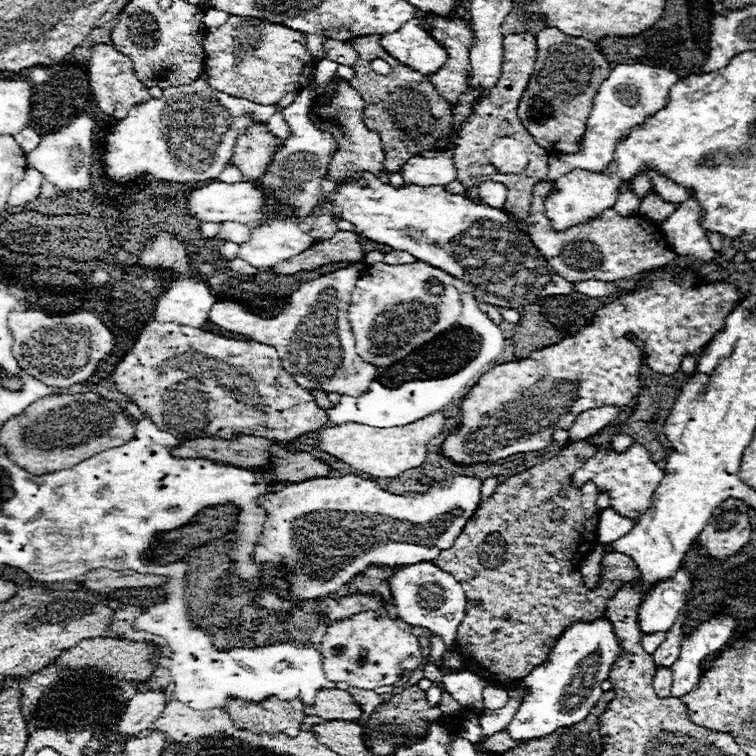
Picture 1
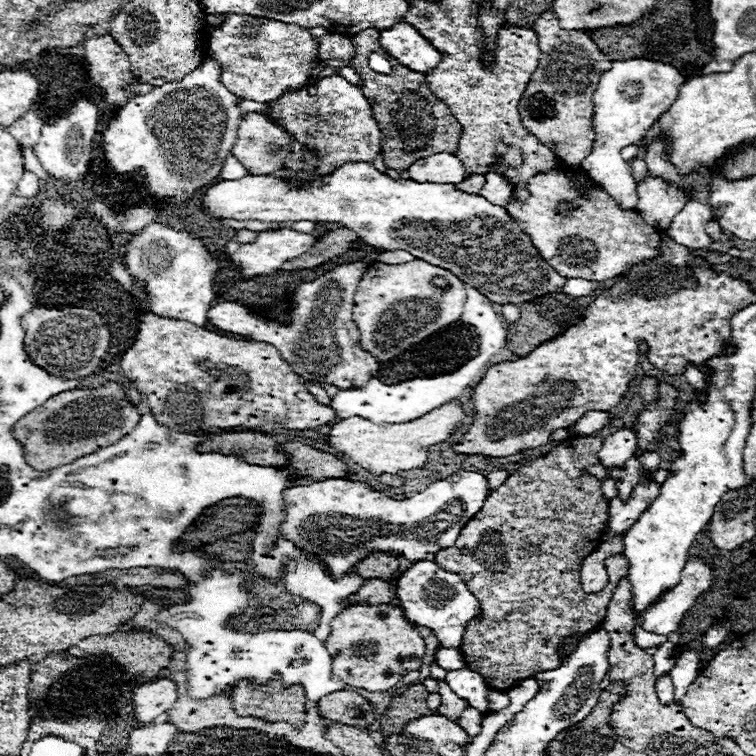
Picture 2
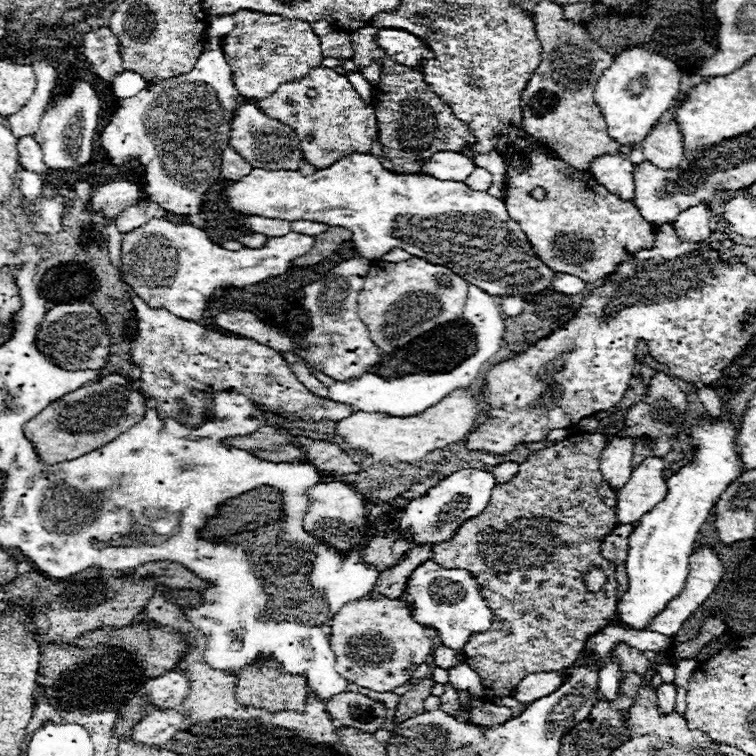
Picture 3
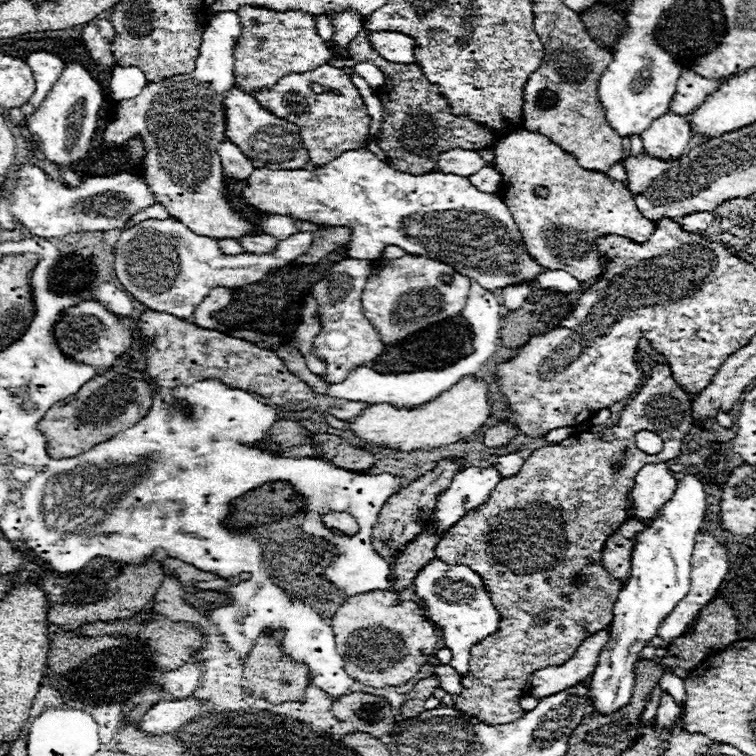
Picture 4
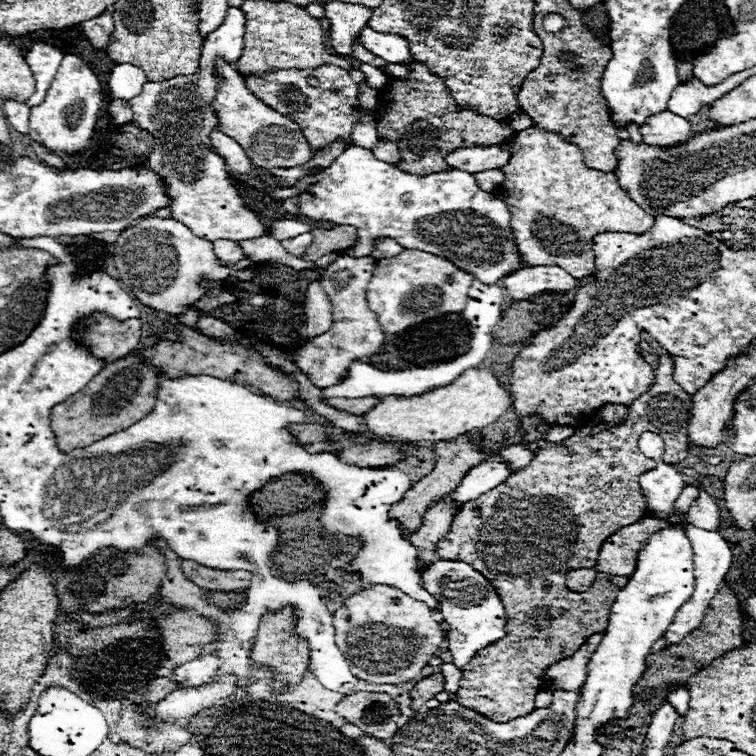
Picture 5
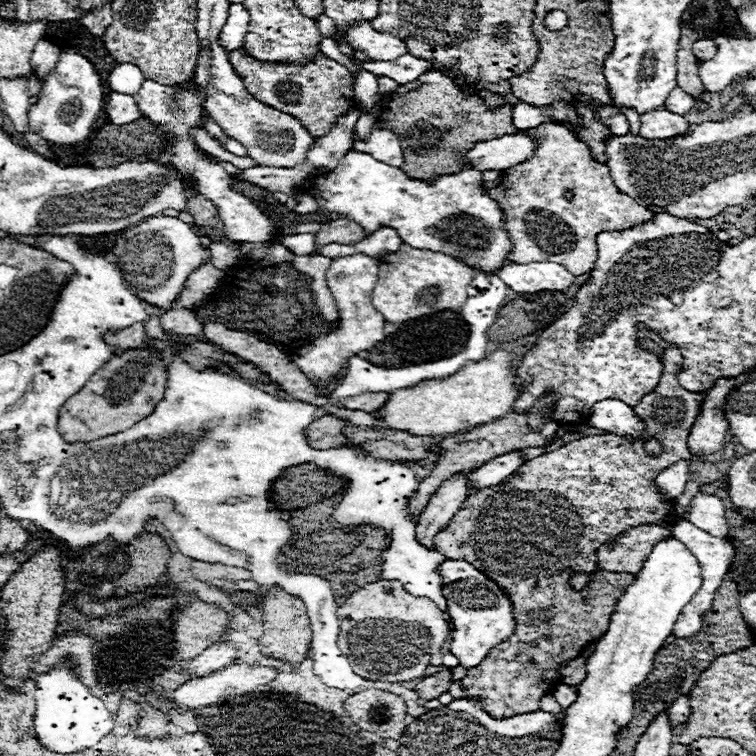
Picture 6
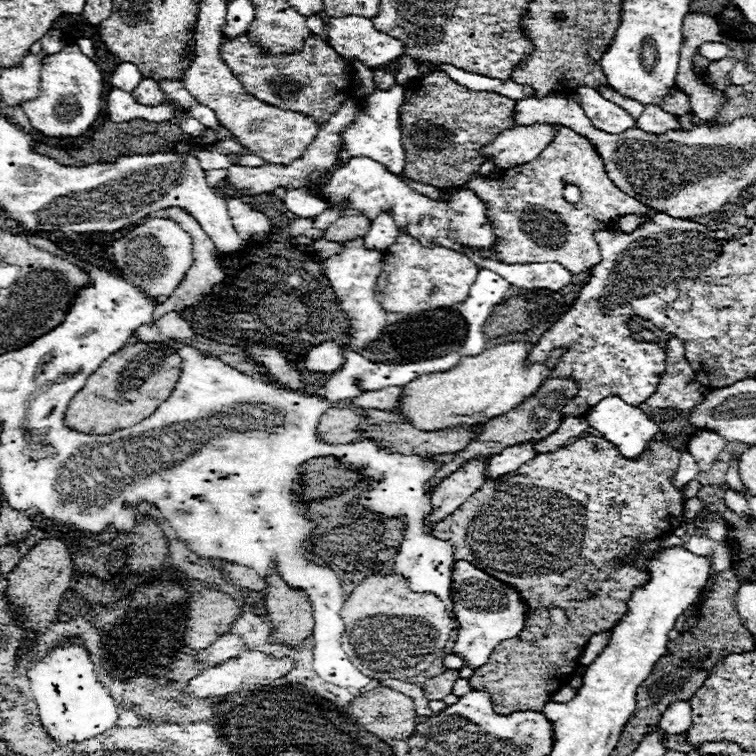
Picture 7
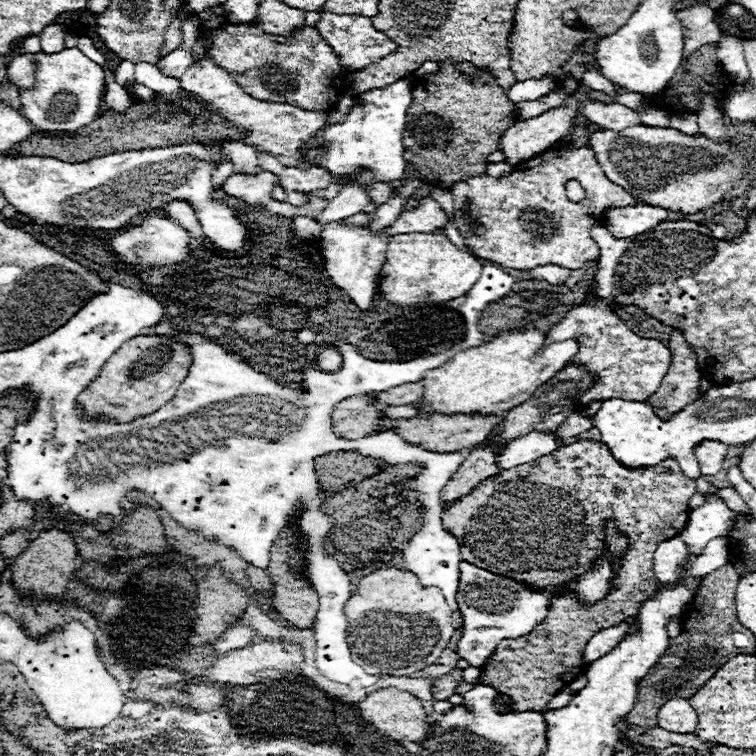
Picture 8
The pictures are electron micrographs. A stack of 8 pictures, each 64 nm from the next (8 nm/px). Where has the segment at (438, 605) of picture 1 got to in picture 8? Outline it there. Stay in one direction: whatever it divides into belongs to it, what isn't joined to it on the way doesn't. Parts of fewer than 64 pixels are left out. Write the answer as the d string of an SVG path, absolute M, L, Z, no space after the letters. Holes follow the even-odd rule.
M470 562L460 564L460 590L456 592L458 610L462 614L462 638L458 640L458 656L468 660L473 667L481 667L488 662L496 644L508 638L528 634L538 622L544 620L548 612L550 594L532 592L524 584L490 574Z

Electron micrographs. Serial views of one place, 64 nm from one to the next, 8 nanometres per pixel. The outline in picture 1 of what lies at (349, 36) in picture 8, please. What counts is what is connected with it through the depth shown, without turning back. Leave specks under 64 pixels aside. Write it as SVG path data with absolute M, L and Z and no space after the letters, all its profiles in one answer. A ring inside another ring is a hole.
M412 18L396 34L382 36L380 42L392 58L424 76L436 74L448 60L446 48L428 34L424 18Z

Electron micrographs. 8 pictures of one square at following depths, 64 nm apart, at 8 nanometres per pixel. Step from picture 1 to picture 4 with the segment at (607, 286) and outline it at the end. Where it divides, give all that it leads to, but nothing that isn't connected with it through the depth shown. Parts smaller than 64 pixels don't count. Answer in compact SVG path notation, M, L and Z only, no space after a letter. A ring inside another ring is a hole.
M548 270L536 278L536 288L550 288L556 292L578 292L580 290L580 280L576 280L572 274L564 270Z

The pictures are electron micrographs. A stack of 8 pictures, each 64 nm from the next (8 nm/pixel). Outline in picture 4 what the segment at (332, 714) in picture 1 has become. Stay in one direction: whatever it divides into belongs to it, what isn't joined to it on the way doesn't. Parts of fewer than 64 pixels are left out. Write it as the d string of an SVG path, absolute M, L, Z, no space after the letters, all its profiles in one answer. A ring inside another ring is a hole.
M366 692L344 694L334 700L330 710L340 722L348 722L360 732L372 734L376 738L390 734L394 728L394 712L386 698Z

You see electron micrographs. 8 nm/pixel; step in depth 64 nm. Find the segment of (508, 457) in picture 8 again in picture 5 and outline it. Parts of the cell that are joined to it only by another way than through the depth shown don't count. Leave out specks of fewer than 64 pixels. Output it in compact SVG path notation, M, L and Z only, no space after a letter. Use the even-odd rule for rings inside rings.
M496 454L496 458L490 458L488 462L482 462L474 468L470 468L464 478L460 480L460 484L452 490L452 500L456 504L456 510L460 510L464 504L480 498L482 494L486 494L488 490L496 488L500 482L504 482L510 476L508 466L500 460L500 456Z

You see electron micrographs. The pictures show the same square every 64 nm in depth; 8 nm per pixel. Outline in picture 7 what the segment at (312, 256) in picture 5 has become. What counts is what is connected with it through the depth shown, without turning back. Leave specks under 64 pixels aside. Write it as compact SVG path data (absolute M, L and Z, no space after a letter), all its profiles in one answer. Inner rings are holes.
M344 216L326 228L322 238L330 240L330 242L348 242L348 240L364 238L368 234L368 228L370 228L370 224L366 218Z

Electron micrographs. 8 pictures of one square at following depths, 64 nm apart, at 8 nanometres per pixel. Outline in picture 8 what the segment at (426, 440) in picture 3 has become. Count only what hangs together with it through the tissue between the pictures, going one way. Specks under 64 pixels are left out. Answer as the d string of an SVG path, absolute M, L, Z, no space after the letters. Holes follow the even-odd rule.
M512 330L500 332L478 348L458 352L448 364L430 370L422 376L420 384L424 386L424 396L418 400L420 412L418 418L428 418L432 414L500 414L516 408L518 404L532 398L534 390L548 382L556 372L560 372L568 360L578 352L578 342L554 342L542 348L546 334L540 330Z

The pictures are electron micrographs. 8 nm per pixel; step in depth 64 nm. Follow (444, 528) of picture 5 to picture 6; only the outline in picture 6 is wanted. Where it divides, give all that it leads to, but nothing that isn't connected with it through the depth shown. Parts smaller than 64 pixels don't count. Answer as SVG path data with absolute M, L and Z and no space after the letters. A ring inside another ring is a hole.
M456 476L444 486L440 486L440 490L430 498L416 526L416 540L422 546L430 548L434 536L444 530L454 518L454 514L460 510L462 502L466 500L466 482L468 476Z

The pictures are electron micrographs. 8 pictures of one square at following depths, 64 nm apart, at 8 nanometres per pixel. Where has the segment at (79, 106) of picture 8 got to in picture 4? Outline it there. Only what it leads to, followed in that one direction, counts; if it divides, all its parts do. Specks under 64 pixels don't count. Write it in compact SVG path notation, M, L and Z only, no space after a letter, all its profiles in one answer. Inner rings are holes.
M66 62L64 72L50 90L46 102L30 118L30 134L48 162L66 166L88 156L102 102L100 84L80 64Z

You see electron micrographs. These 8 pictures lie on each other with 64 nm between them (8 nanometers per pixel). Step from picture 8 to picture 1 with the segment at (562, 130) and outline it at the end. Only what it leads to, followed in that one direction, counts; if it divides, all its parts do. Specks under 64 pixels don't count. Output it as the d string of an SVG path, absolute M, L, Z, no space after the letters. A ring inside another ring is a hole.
M438 154L434 158L410 158L400 168L406 186L444 186L456 178L454 162L448 154Z

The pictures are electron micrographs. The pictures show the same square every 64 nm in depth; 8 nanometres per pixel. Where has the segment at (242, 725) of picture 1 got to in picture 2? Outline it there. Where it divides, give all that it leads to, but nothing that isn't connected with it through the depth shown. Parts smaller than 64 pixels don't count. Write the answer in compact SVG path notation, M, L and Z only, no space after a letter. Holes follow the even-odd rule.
M280 680L262 690L242 682L230 698L238 716L254 716L264 722L290 722L296 728L300 728L306 718L306 694L302 686L284 690Z

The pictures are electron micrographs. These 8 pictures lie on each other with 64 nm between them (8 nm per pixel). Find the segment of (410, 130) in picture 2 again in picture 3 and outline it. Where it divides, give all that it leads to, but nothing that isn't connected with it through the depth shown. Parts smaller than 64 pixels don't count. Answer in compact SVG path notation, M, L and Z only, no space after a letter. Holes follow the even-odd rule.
M368 26L364 30L356 30L350 36L350 42L352 42L352 48L354 48L352 62L358 68L366 68L366 66L370 66L370 62L374 58L382 58L384 56L384 50L376 44L376 32L378 30L374 30L374 26ZM382 58L384 68L380 74L380 82L372 84L372 96L376 98L376 118L380 130L380 144L384 158L388 158L396 172L400 174L416 174L420 168L420 160L428 160L432 154L440 150L462 150L468 142L474 140L470 128L460 122L446 102L434 94L426 82L422 72L408 70L408 66L396 64L390 58Z

